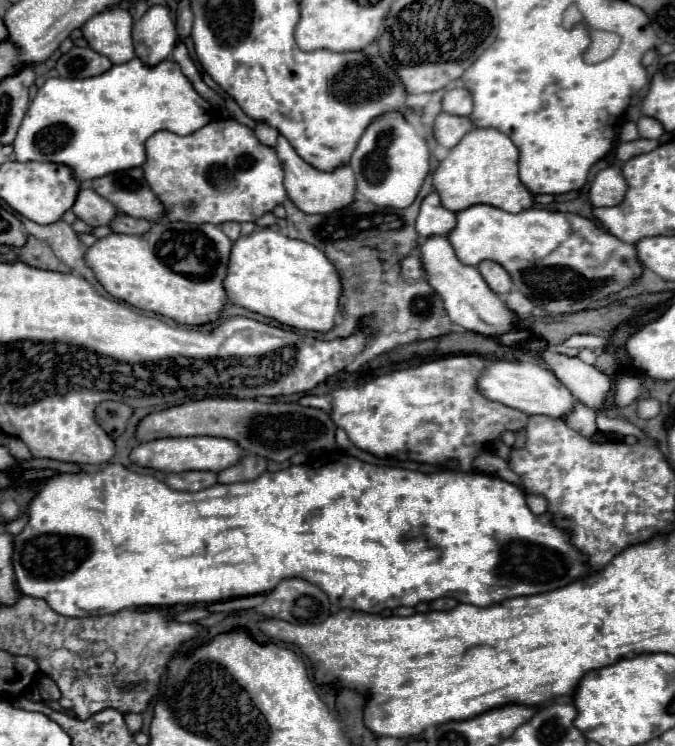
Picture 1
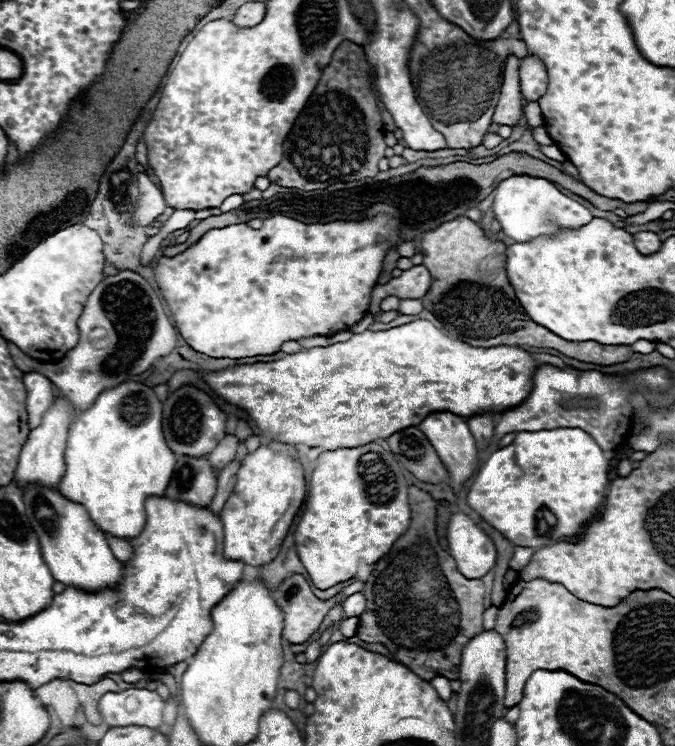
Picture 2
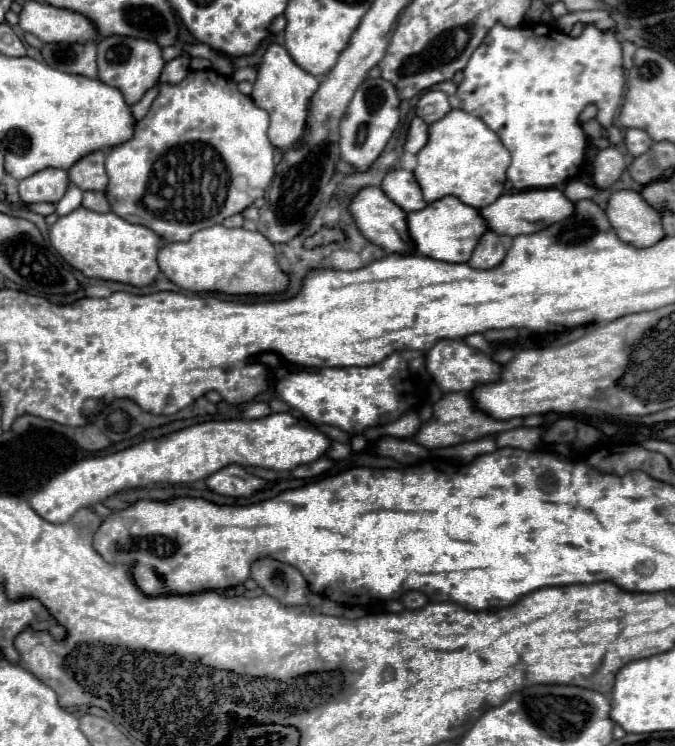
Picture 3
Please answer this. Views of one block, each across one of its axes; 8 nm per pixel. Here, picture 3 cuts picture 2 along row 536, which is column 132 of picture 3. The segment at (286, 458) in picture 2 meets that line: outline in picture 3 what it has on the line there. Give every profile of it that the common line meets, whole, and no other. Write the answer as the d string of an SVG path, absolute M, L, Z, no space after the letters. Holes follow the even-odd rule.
M84 206L72 210L66 216L60 216L50 226L50 244L56 252L76 270L80 270L88 278L102 278L124 282L132 286L148 286L156 280L160 268L156 262L156 254L160 250L160 236L150 228L130 224L114 212L92 212Z

